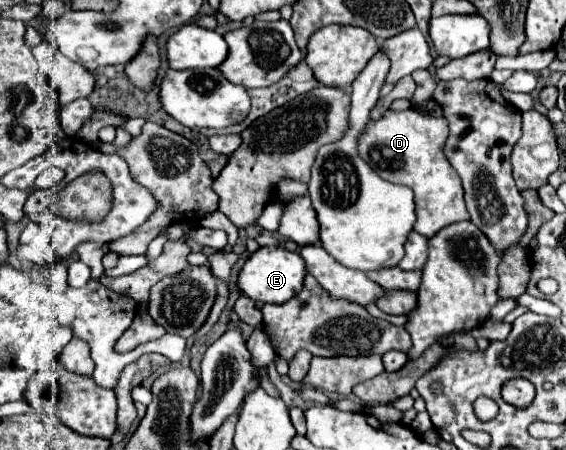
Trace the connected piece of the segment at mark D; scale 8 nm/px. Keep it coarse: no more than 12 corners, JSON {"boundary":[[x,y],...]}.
{"boundary":[[445,117],[369,121],[359,155],[413,189],[415,231],[469,221]]}

